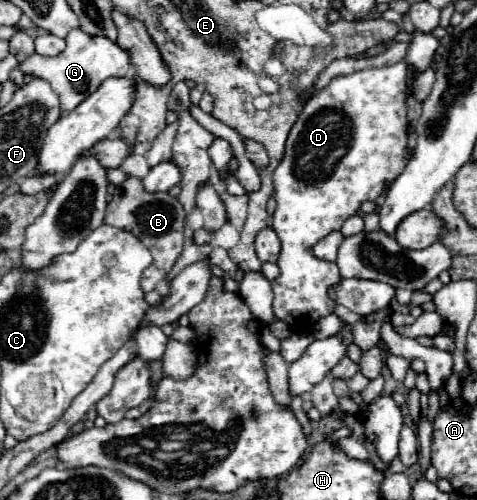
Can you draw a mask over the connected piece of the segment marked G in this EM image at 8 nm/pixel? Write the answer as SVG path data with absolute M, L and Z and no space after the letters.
M74 28L66 36L66 50L56 57L44 57L34 52L19 64L22 72L30 72L46 82L60 98L62 112L74 110L84 98L88 98L106 78L124 76L130 70L130 52L120 48L106 36L88 36L82 28Z

